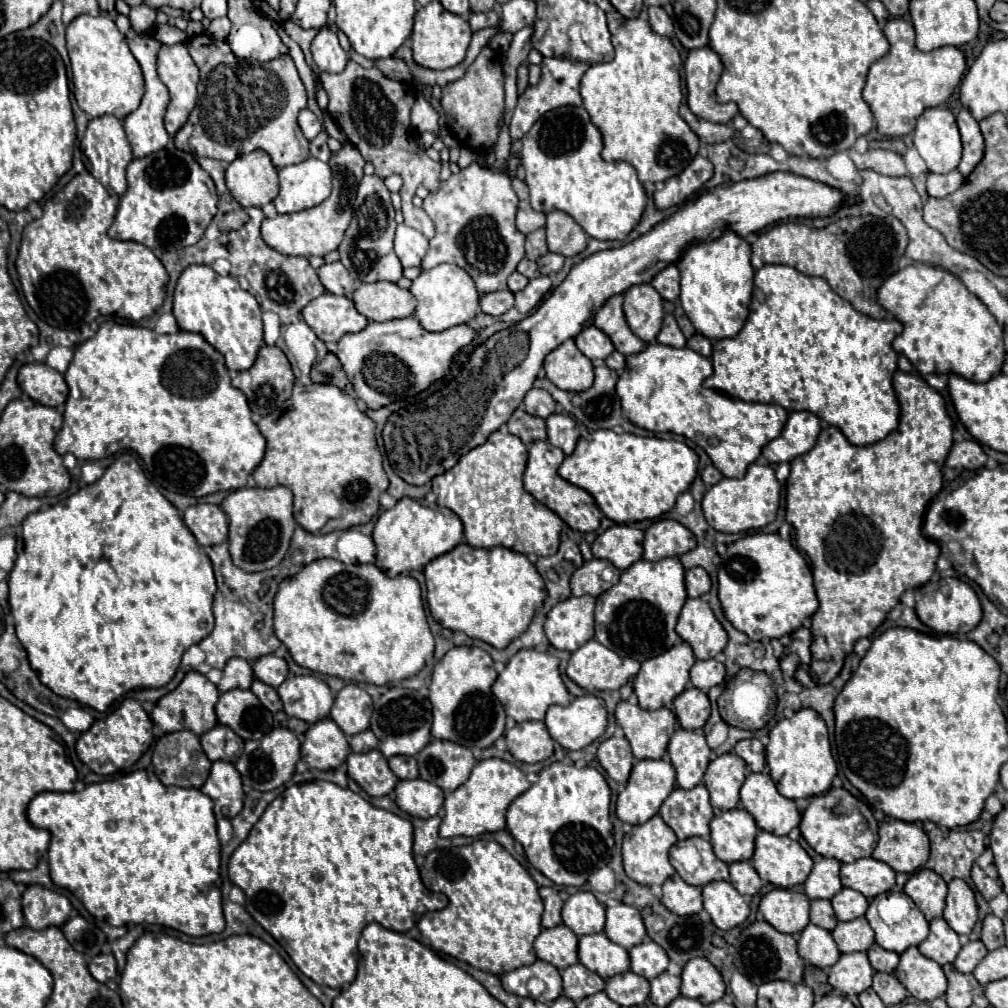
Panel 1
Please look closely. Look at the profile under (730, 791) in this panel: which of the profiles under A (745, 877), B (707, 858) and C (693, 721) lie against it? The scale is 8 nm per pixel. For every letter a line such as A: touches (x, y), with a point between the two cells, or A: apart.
A: apart
B: apart
C: apart

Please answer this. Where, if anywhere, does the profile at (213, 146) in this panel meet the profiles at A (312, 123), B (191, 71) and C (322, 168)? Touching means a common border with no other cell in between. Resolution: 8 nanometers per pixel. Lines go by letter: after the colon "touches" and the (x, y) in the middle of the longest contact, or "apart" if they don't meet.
A: touches (300, 126)
B: touches (198, 87)
C: touches (293, 164)

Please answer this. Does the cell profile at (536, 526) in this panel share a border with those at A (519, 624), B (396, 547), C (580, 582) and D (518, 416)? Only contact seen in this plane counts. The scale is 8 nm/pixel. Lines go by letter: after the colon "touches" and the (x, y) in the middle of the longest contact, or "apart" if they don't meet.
A: touches (497, 545)
B: touches (454, 513)
C: apart
D: touches (518, 437)

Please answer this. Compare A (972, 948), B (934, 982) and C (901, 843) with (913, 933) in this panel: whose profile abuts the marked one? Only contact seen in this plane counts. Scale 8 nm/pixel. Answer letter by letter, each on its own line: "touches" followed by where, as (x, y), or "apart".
A: apart
B: touches (908, 948)
C: apart

